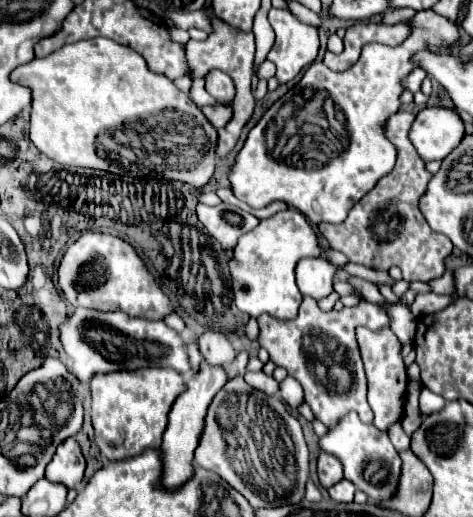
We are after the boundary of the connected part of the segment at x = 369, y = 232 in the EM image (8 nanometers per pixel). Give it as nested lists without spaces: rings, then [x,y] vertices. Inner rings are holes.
[[[396,112],[384,124],[384,134],[396,144],[396,166],[392,172],[380,178],[380,182],[354,204],[348,218],[342,224],[320,224],[320,234],[330,242],[334,250],[348,256],[350,262],[362,264],[374,270],[390,270],[398,266],[404,280],[428,282],[444,274],[444,260],[452,252],[452,242],[434,232],[418,210],[418,198],[424,194],[432,174],[424,170],[424,162],[418,158],[414,146],[408,140],[408,128],[414,122],[414,114]]]

